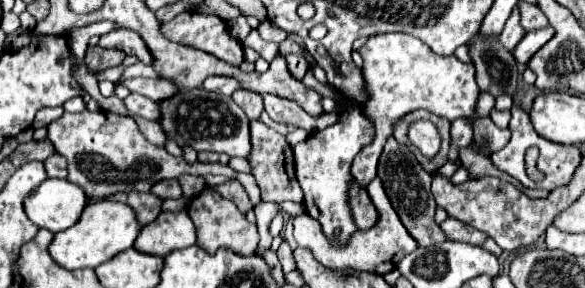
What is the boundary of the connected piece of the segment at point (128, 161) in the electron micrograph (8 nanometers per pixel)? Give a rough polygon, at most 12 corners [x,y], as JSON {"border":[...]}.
{"border":[[63,114],[47,126],[67,180],[93,202],[183,174],[225,174],[261,201],[251,174],[187,164],[133,118]]}

